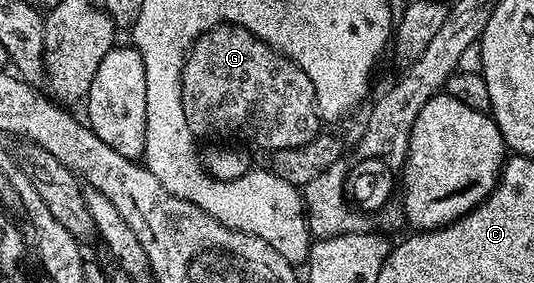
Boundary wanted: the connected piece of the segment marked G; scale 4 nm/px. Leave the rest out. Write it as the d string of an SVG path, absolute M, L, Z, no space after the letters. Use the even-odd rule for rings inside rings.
M213 26L186 51L182 103L184 120L198 140L243 138L273 152L307 146L320 133L312 80L297 63L243 26Z

